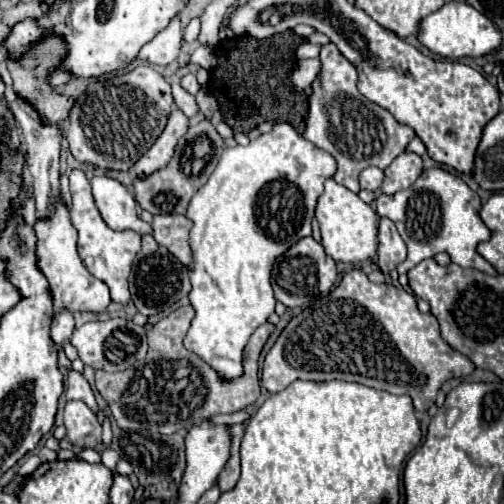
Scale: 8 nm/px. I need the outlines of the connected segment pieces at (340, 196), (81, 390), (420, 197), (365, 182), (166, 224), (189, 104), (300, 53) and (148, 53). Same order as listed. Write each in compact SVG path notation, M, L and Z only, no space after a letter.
M326 179L324 183L324 193L318 197L316 203L316 219L320 223L322 245L326 249L326 255L330 255L334 261L360 263L376 253L378 215L356 193L338 185L334 179Z
M70 369L68 373L68 389L66 389L66 399L80 399L84 401L92 411L98 411L92 387L88 385L86 377L74 369Z
M428 169L424 171L416 183L408 189L402 189L394 195L380 195L376 199L378 215L388 217L400 237L408 247L408 257L398 265L398 273L408 273L414 265L424 259L434 257L436 253L446 251L452 263L460 267L474 267L488 275L498 275L496 269L478 255L476 247L482 241L490 239L490 229L480 219L480 197L470 191L470 187L456 175L444 169Z
M366 167L360 173L360 189L368 189L368 191L378 191L384 179L384 171L378 167Z
M156 215L152 221L152 229L154 229L154 239L166 247L178 261L182 261L182 265L186 265L190 269L190 265L194 265L192 261L192 253L190 253L190 219L186 215Z
M172 85L172 95L174 95L176 105L184 111L186 117L194 117L198 113L198 103L196 103L194 95L184 91L180 85Z
M302 43L296 49L298 59L312 59L312 57L318 57L318 53L320 53L320 45L310 45L310 43Z
M176 15L170 25L160 31L150 43L146 43L140 49L140 59L150 63L150 65L170 65L172 61L176 61L180 47L182 47L182 25L180 25L180 17Z

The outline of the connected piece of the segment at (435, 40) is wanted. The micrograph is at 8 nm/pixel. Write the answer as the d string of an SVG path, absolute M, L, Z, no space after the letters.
M450 1L446 3L440 11L428 15L422 21L422 33L420 33L420 43L426 45L430 51L448 57L448 59L458 59L458 57L480 57L486 55L494 49L500 47L500 31L494 27L490 19L480 15L474 7L470 7L464 1Z

